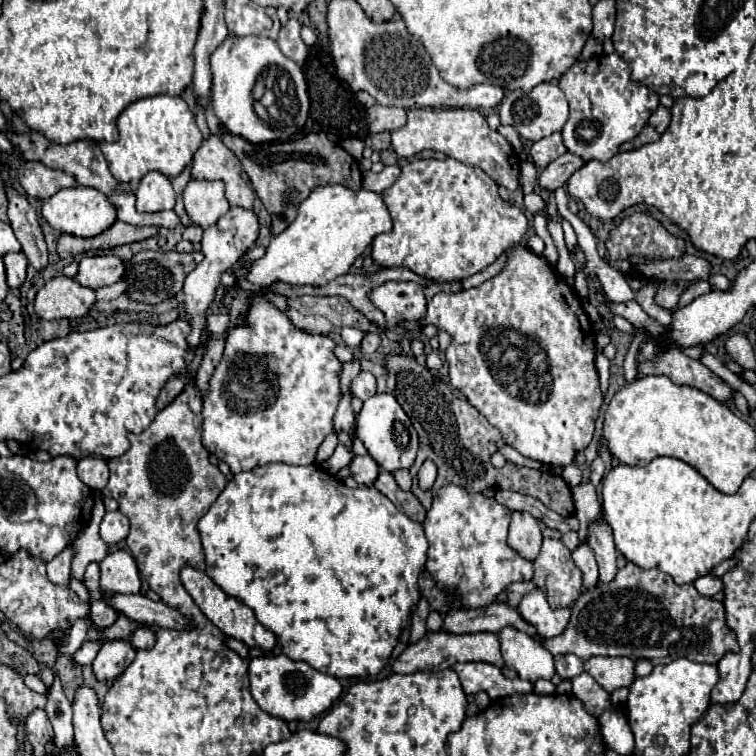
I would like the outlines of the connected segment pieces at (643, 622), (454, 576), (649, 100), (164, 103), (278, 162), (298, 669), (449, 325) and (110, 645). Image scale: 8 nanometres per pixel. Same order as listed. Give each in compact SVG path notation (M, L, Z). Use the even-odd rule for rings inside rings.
M626 563L612 583L584 591L572 609L566 631L544 641L544 647L552 655L574 653L584 661L596 655L624 655L634 661L648 659L652 665L666 665L678 657L716 665L726 651L738 651L720 601L698 595L694 585L676 585L660 569L640 569L634 563Z
M444 485L432 499L432 507L422 523L430 543L426 569L436 585L452 597L464 601L460 609L484 609L514 581L532 579L532 563L508 545L510 509L482 493L468 493L460 485Z
M618 53L576 61L560 77L558 87L564 91L570 105L570 119L562 129L564 145L570 153L588 161L612 159L622 143L632 141L642 131L660 105L660 97L652 89L640 85L640 81L632 81L628 63Z
M154 95L128 105L118 117L120 139L116 143L102 143L102 153L108 161L110 173L124 183L136 185L148 171L160 171L166 177L176 177L192 163L202 135L194 113L182 97Z
M310 133L298 141L284 143L262 143L254 145L236 135L222 135L222 141L232 153L236 153L242 169L250 177L250 183L264 203L268 213L272 215L272 233L282 233L294 219L298 205L310 195L310 191L318 185L340 183L350 189L360 189L362 175L358 163L352 155L348 155L340 145L332 143L324 133Z
M284 653L254 657L248 665L248 671L254 701L266 713L284 721L312 721L314 717L328 711L342 693L342 685L336 677L320 673L304 661L292 661Z
M516 247L508 251L510 259L508 265L492 279L488 279L486 283L482 283L480 287L468 289L468 291L458 291L458 293L438 293L434 295L434 299L428 303L428 311L424 315L424 319L420 319L420 325L432 324L438 329L444 329L450 333L452 343L446 349L444 357L450 365L450 383L454 389L458 389L472 407L476 407L494 427L498 427L506 439L506 443L510 447L514 447L516 451L520 451L524 457L530 457L534 461L540 463L548 463L548 465L568 465L574 461L574 455L582 449L588 447L588 443L592 441L592 433L594 433L594 423L598 417L598 409L602 405L602 393L600 393L600 379L598 379L598 371L594 367L594 355L596 355L596 343L594 343L594 327L590 323L590 319L586 317L586 313L580 307L580 299L574 293L574 289L570 289L564 281L562 275L558 275L556 271L552 271L552 267L538 255L534 255L532 251L528 251L526 247ZM540 355L544 357L544 363L536 369L532 369L532 357Z
M108 641L100 647L92 663L94 677L98 681L112 683L112 679L124 673L124 669L134 661L134 657L136 657L136 651L130 647L128 641Z

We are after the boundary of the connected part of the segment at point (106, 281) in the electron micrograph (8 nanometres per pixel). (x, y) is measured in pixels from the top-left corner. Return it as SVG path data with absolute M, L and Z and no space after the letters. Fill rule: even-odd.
M98 255L98 257L82 257L80 271L76 275L78 283L90 289L106 287L122 279L124 261L114 255Z

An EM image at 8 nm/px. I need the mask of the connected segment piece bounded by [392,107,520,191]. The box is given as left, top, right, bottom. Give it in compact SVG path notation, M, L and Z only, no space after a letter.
M454 107L410 109L408 123L392 131L392 147L398 153L398 157L412 157L424 149L442 151L456 161L462 161L472 167L480 167L484 173L488 173L498 185L504 185L508 191L514 191L518 187L518 179L520 179L518 155L498 131L488 127L484 115L476 109L454 109Z

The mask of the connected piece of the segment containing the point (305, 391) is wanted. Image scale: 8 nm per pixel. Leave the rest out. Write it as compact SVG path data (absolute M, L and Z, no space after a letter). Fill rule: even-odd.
M264 295L252 297L250 299L250 307L244 315L244 325L234 325L230 327L228 335L226 335L226 347L224 347L224 357L220 359L220 363L214 369L214 375L210 379L210 387L208 393L204 397L204 409L202 409L202 417L204 417L204 425L202 425L202 443L208 449L208 453L216 455L220 461L224 461L232 473L240 473L240 471L248 471L260 465L268 465L268 463L288 463L288 465L312 465L316 461L316 451L318 447L324 443L324 439L334 433L334 415L336 415L336 407L340 401L340 369L342 363L336 359L334 349L336 343L328 337L328 335L314 335L308 331L298 329L286 311L278 309L274 303L270 303Z

